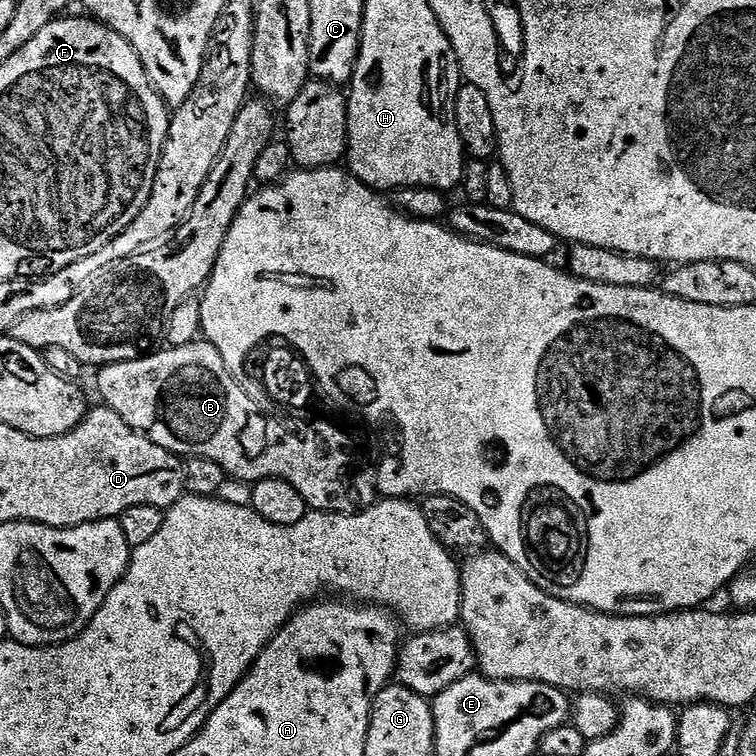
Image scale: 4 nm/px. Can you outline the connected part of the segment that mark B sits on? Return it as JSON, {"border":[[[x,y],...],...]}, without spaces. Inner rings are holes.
{"border":[[[197,342],[195,344],[187,344],[186,346],[178,346],[177,348],[165,347],[163,350],[157,350],[149,355],[141,356],[138,360],[127,360],[126,362],[118,362],[117,364],[105,364],[97,372],[100,373],[96,376],[96,388],[100,391],[101,398],[104,399],[101,401],[107,407],[112,408],[114,414],[119,414],[136,432],[144,433],[155,444],[162,446],[166,450],[170,450],[178,457],[187,458],[189,456],[197,456],[198,458],[210,458],[210,462],[218,462],[218,466],[222,466],[225,477],[233,480],[255,482],[273,476],[279,480],[290,482],[290,486],[294,486],[294,490],[298,490],[298,494],[302,494],[302,498],[313,512],[341,512],[347,516],[352,516],[355,512],[364,512],[371,504],[375,504],[378,499],[378,489],[373,473],[352,472],[352,460],[348,457],[348,452],[342,445],[331,444],[324,436],[312,436],[309,440],[303,440],[298,433],[291,432],[288,429],[291,427],[285,421],[278,420],[274,416],[265,416],[261,412],[260,407],[246,394],[246,390],[242,390],[242,386],[238,386],[238,382],[232,377],[230,370],[226,366],[226,362],[222,362],[222,354],[218,354],[218,350],[212,344]]]}

